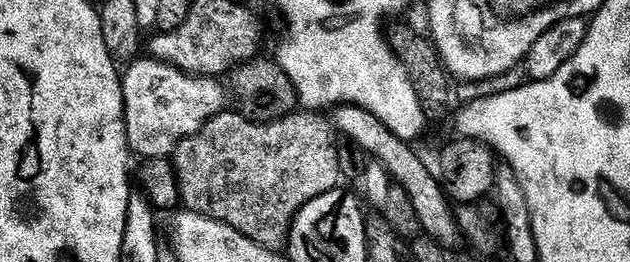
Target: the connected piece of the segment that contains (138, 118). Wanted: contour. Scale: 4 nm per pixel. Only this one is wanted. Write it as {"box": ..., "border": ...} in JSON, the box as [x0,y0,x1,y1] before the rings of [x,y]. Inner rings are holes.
{"box":[122,58,226,161],"border":[[[151,58],[137,59],[135,62],[127,65],[126,71],[122,76],[124,85],[124,130],[128,135],[128,147],[133,153],[136,152],[142,156],[145,161],[154,160],[160,157],[171,157],[175,152],[177,143],[186,136],[195,136],[198,130],[207,120],[225,111],[226,94],[220,88],[215,79],[212,78],[195,78],[185,73],[177,71],[168,65],[161,64]]]}

